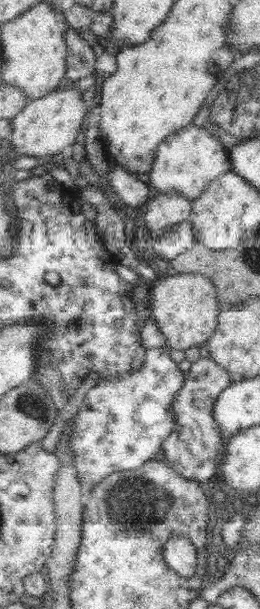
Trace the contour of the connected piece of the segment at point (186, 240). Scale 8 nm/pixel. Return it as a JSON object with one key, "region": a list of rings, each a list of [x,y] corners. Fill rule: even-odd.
{"region":[[[188,219],[165,230],[162,236],[158,236],[151,242],[150,247],[170,261],[174,260],[181,252],[186,252],[195,243],[195,230]]]}

